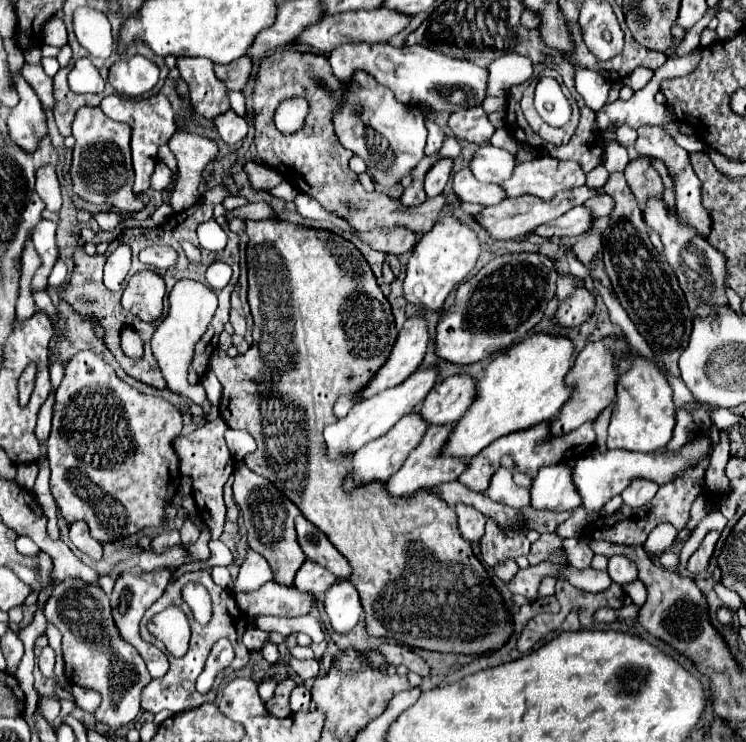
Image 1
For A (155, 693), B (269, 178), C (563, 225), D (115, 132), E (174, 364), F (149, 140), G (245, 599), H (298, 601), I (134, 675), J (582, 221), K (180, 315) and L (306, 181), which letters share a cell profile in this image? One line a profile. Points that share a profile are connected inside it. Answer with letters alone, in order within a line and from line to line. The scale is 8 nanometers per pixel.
A
B
C J
D
E K
F
G H
I
L

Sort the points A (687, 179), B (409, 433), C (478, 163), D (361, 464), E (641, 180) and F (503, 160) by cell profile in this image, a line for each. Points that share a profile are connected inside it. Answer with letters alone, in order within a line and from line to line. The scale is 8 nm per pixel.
A
B D
C F
E

